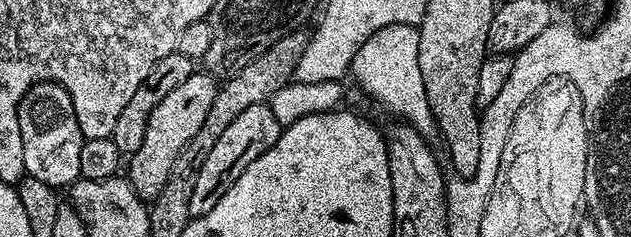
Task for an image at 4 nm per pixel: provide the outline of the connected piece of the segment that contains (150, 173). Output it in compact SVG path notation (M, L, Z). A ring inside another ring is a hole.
M196 70L163 98L156 110L152 110L148 130L144 132L144 142L140 142L140 150L129 153L124 168L125 179L129 180L132 190L136 190L140 199L153 202L160 190L164 190L164 182L168 182L168 173L176 158L180 158L180 150L184 150L184 146L192 142L196 130L204 126L204 118L208 118L208 110L212 110L212 102L216 102L219 87L219 81L209 72Z

